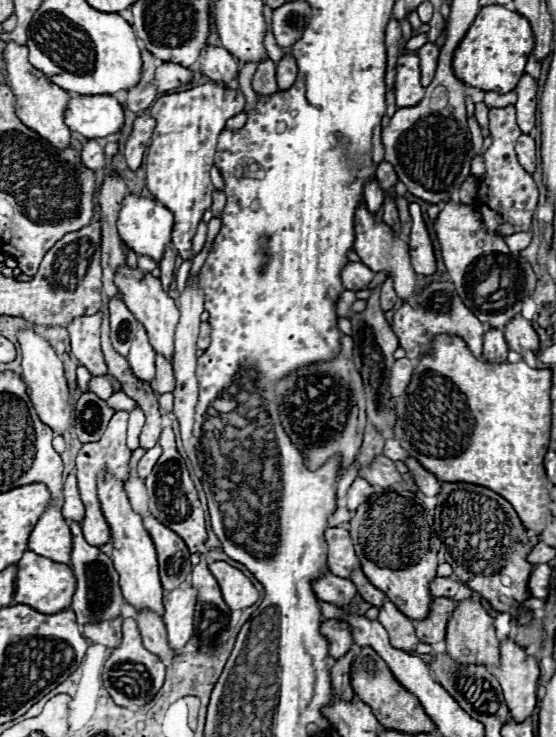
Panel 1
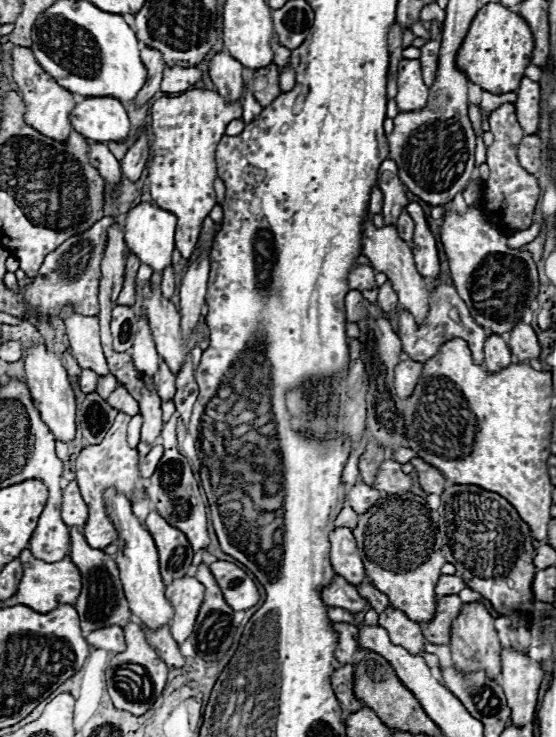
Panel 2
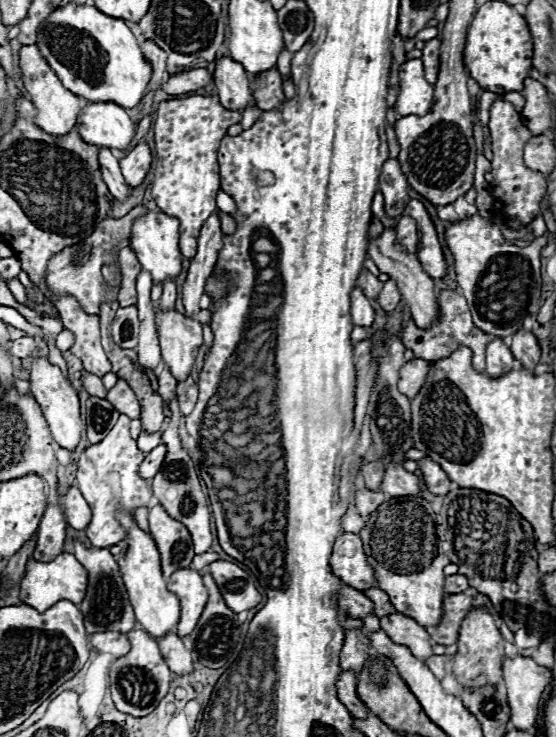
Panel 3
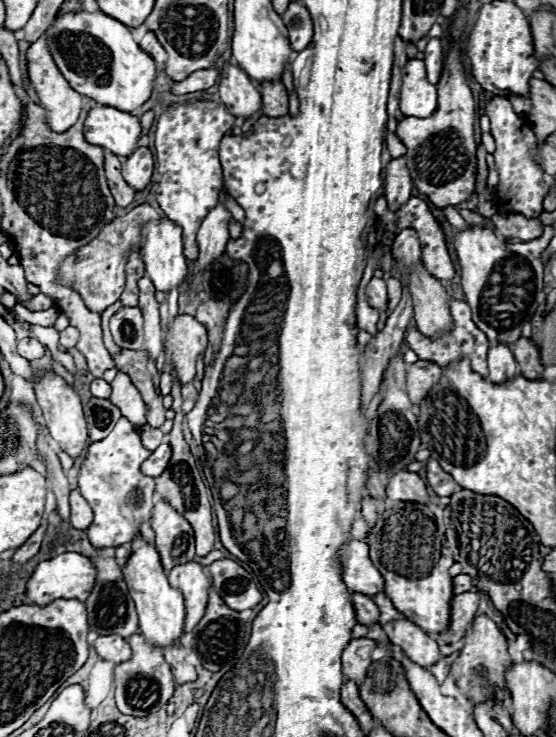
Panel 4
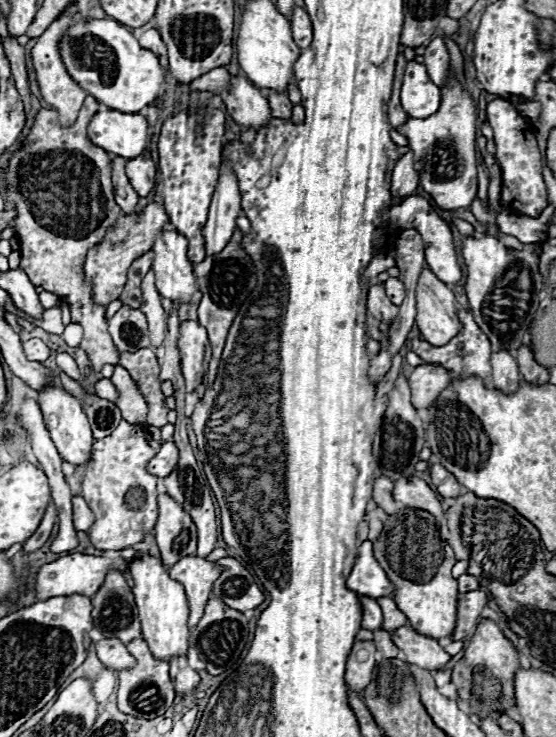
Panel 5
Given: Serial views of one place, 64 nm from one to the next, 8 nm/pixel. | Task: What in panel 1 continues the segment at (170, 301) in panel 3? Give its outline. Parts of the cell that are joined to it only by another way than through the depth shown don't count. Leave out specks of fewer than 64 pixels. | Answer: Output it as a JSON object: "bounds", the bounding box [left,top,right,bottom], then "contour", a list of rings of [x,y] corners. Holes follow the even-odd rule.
{"bounds":[160,248,174,293],"contour":[[[168,248],[160,262],[160,281],[166,293],[170,290],[174,275],[174,252],[172,252],[172,248]]]}

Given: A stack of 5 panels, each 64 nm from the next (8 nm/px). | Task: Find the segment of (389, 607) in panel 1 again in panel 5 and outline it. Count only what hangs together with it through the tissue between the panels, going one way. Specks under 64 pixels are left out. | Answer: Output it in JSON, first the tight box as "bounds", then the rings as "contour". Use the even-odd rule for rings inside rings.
{"bounds":[390,626,452,670],"contour":[[[402,626],[390,634],[408,664],[416,664],[426,670],[442,670],[452,660],[452,656],[436,640],[418,634],[410,626]]]}

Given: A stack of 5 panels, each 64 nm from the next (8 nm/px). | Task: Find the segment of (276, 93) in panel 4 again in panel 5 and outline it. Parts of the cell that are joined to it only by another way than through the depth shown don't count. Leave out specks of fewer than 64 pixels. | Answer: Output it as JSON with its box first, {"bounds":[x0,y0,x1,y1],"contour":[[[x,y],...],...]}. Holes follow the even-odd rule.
{"bounds":[268,92,292,120],"contour":[[[270,92],[268,102],[270,102],[270,110],[272,110],[274,118],[280,118],[280,120],[290,120],[292,118],[292,102],[288,100],[286,94]]]}

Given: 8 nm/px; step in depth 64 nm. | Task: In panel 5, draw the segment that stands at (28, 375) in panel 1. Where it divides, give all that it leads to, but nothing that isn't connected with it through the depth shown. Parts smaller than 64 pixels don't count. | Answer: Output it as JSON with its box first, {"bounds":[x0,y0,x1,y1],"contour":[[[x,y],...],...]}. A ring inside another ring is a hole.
{"bounds":[40,386,92,466],"contour":[[[46,386],[44,390],[40,390],[40,408],[44,414],[44,424],[50,430],[50,436],[60,452],[60,456],[74,464],[74,466],[84,466],[90,462],[92,458],[92,430],[88,424],[88,418],[80,406],[80,402],[76,398],[72,398],[68,392],[64,392],[64,388],[60,386]]]}

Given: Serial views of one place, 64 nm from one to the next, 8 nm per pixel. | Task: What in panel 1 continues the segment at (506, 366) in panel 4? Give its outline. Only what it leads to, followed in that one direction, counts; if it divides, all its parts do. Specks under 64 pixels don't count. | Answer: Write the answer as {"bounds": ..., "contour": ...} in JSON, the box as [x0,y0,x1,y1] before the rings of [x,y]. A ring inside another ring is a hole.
{"bounds":[484,330,508,362],"contour":[[[488,330],[484,334],[484,360],[488,362],[506,362],[508,360],[508,344],[500,330]]]}

